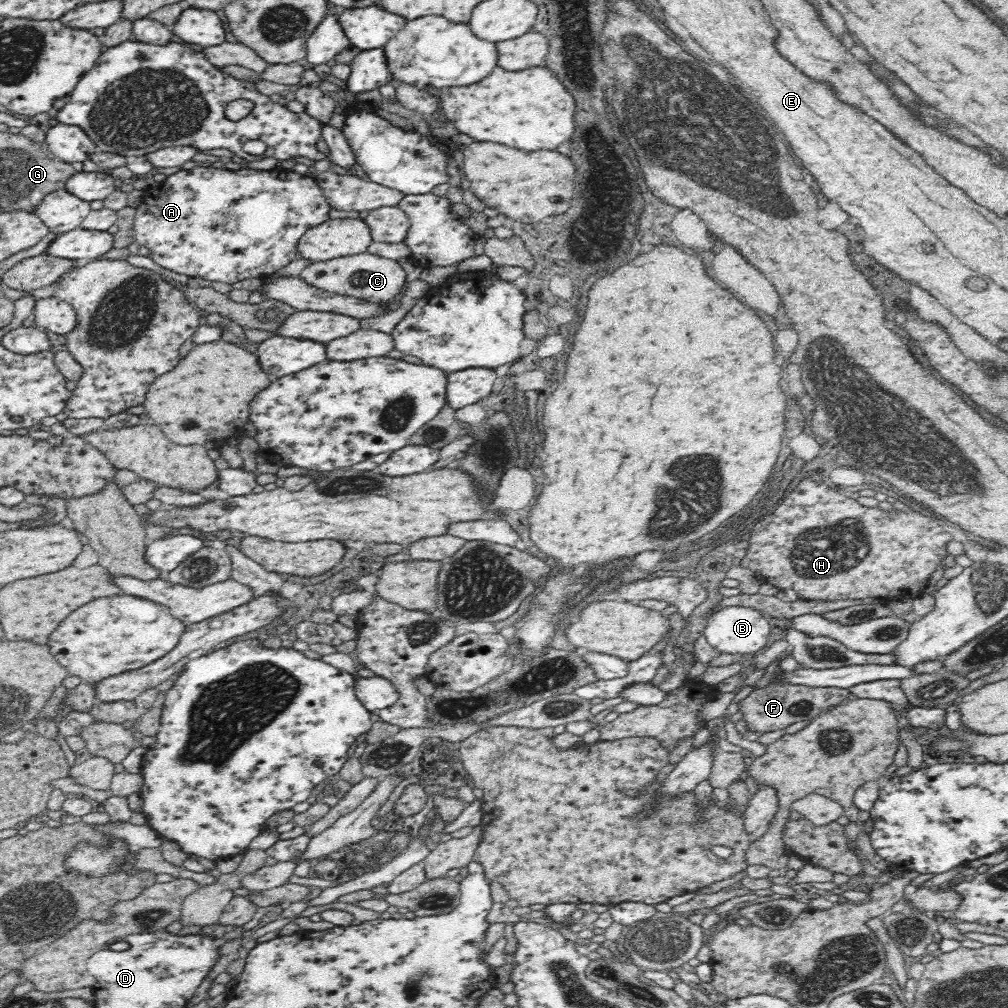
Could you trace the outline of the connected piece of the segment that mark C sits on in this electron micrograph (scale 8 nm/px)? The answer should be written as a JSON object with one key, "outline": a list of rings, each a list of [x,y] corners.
{"outline":[[[368,251],[324,262],[310,263],[302,268],[299,275],[314,287],[380,305],[396,300],[407,283],[406,270],[402,264],[396,260],[384,258],[384,256],[373,255]]]}

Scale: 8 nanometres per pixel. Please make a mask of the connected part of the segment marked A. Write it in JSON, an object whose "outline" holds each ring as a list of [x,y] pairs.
{"outline":[[[244,165],[243,168],[230,172],[224,168],[214,168],[210,166],[186,166],[174,174],[166,175],[160,178],[160,184],[156,188],[150,188],[148,194],[144,194],[141,203],[135,208],[134,217],[134,238],[135,241],[147,248],[147,254],[152,260],[170,272],[176,274],[184,274],[188,278],[204,278],[212,282],[226,282],[226,284],[234,284],[240,280],[248,280],[248,278],[262,278],[263,276],[272,275],[278,270],[282,270],[284,266],[288,266],[290,262],[294,262],[298,258],[297,247],[299,238],[311,228],[330,220],[330,210],[328,199],[320,189],[320,186],[314,179],[314,176],[302,176],[298,173],[286,172],[285,170],[276,170],[272,165],[252,167]]]}

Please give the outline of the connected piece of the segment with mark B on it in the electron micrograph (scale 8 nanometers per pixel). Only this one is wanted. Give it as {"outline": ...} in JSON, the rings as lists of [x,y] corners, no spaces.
{"outline":[[[730,606],[716,611],[707,622],[703,636],[708,644],[720,654],[757,654],[768,646],[770,638],[769,617],[760,615],[760,611],[744,606]]]}

